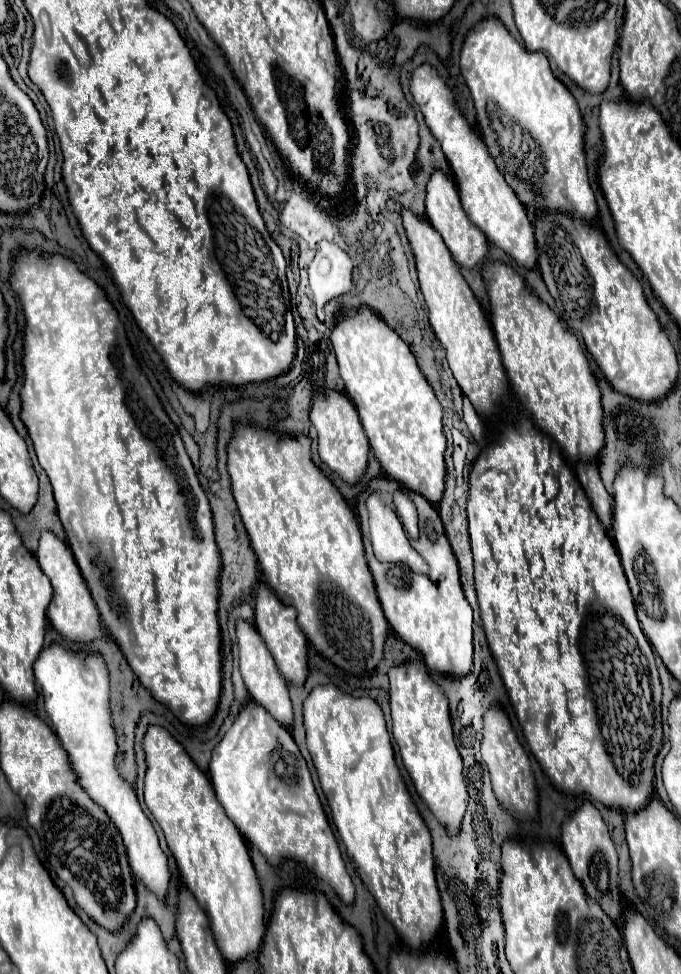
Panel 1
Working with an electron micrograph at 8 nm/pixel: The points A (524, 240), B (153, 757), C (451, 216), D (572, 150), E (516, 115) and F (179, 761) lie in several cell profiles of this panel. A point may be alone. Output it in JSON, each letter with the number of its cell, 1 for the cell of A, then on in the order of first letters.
{"A":1,"B":2,"C":3,"D":4,"E":4,"F":2}

